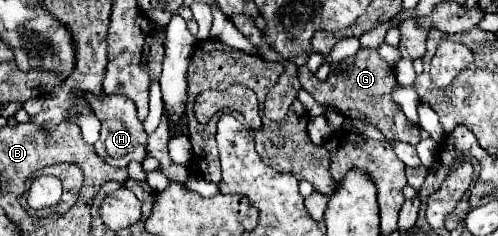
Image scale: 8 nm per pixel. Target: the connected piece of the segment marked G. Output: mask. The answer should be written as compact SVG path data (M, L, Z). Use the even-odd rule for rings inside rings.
M361 47L353 57L341 61L341 73L329 73L325 81L319 81L305 65L299 67L299 83L301 87L313 95L313 99L325 107L339 111L347 119L367 119L375 125L383 135L395 141L405 141L411 145L419 143L419 127L411 127L401 107L391 99L395 89L395 73L393 67L379 57L377 51Z

